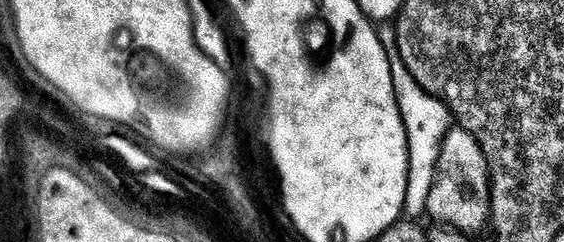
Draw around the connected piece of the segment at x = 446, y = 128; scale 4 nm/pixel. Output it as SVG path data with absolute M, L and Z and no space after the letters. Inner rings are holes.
M383 27L380 35L382 45L390 56L390 69L392 70L392 82L396 102L400 106L402 121L406 127L408 138L408 150L410 151L410 177L408 178L408 190L406 191L405 215L410 218L418 218L426 212L428 194L434 185L434 175L438 173L438 159L442 153L442 144L447 134L452 130L452 113L445 103L435 93L427 92L412 78L412 74L406 69L406 63L399 48L400 36L397 31Z

